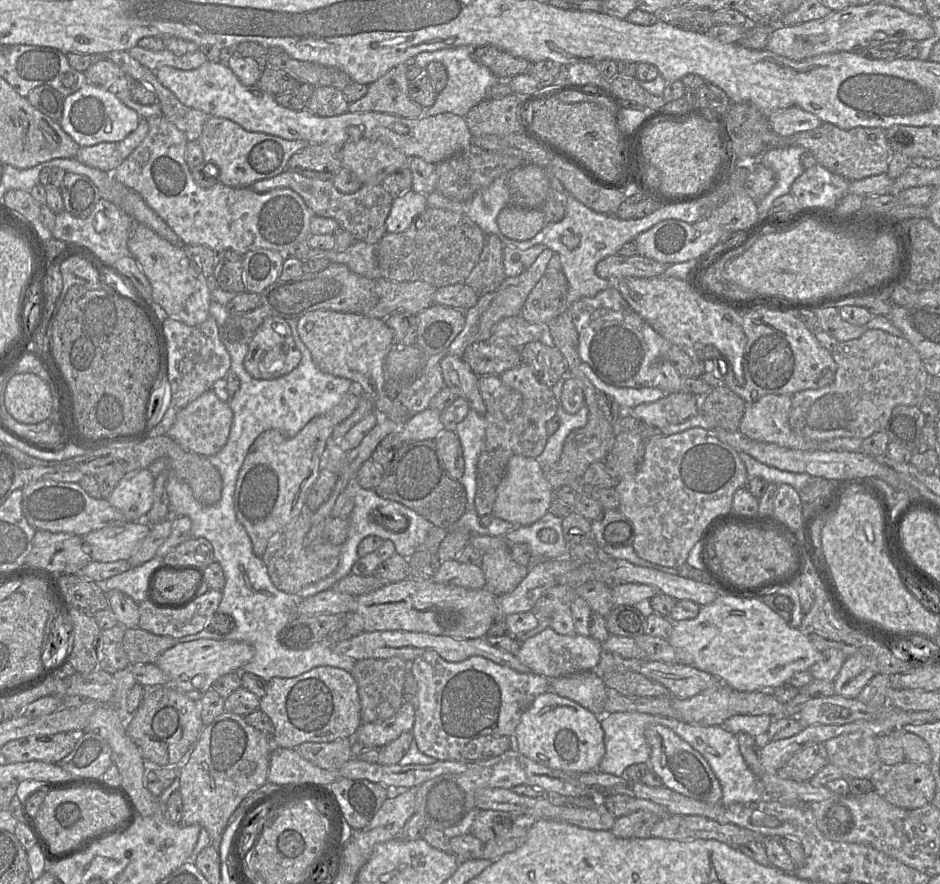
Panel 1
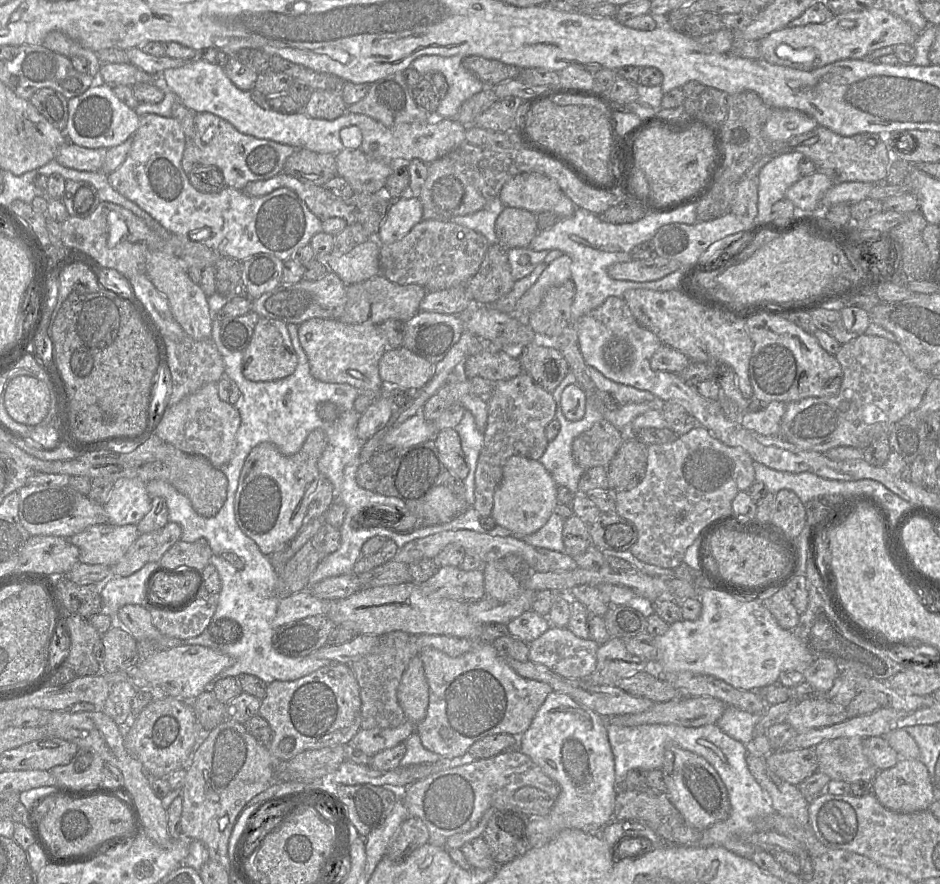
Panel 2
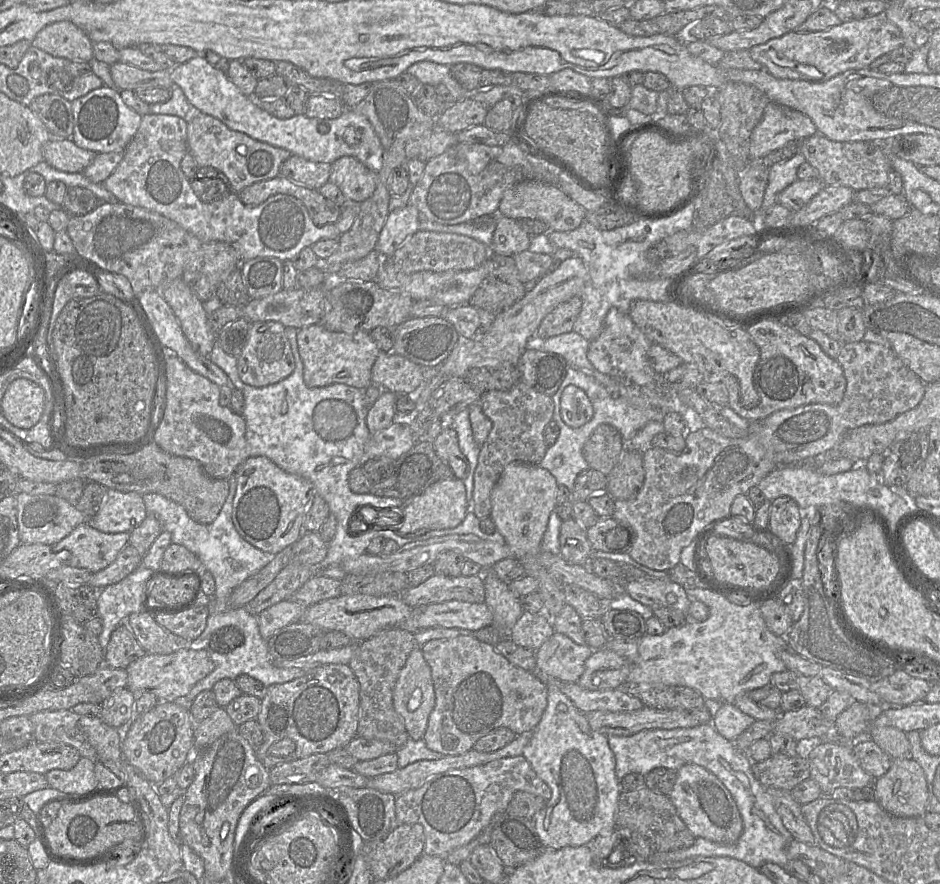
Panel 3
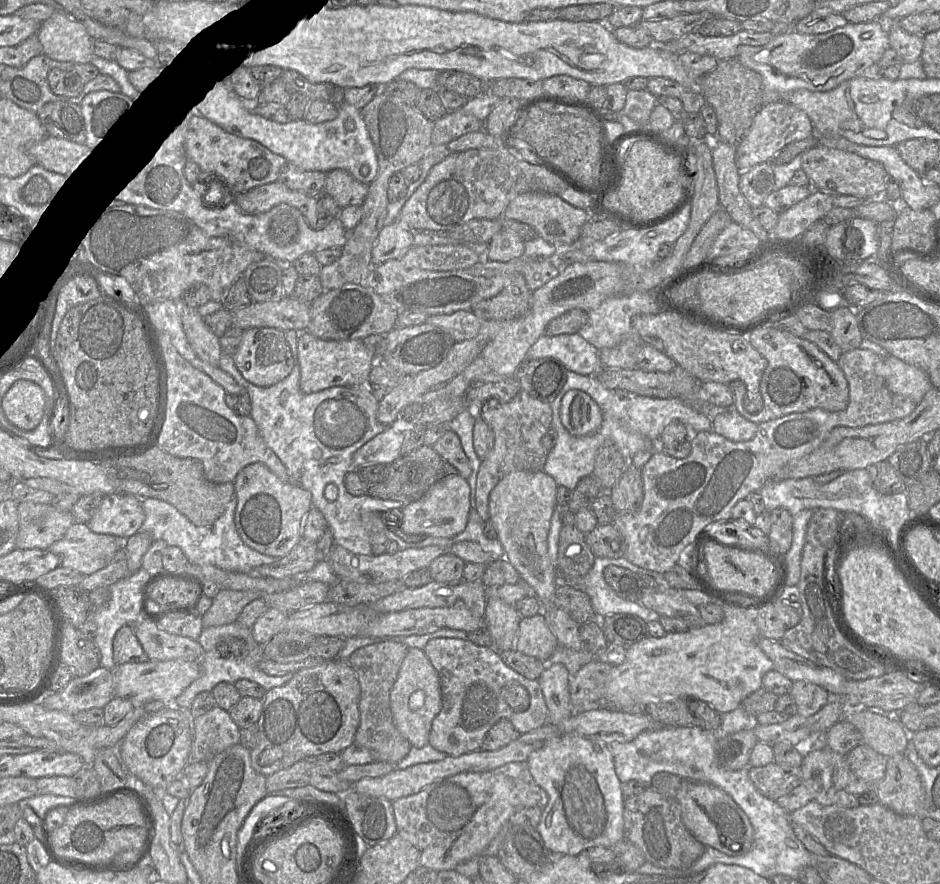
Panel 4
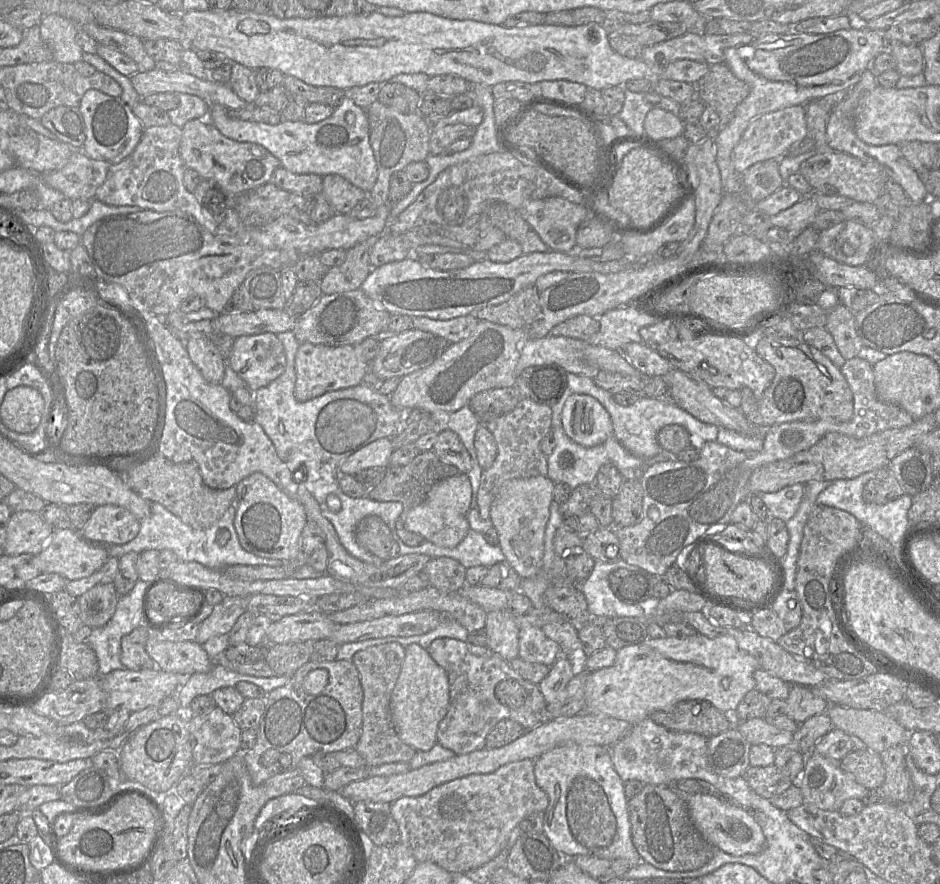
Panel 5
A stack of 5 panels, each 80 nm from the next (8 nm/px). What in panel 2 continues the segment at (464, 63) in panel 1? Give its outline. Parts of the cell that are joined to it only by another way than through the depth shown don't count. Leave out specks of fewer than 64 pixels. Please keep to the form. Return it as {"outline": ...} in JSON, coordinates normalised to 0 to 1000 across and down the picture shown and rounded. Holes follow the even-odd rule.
{"outline":[[[451,62],[437,72],[450,87],[468,81],[476,90],[477,103],[468,113],[461,130],[463,133],[484,133],[491,118],[517,98],[511,89],[494,77],[491,68],[489,62]]]}

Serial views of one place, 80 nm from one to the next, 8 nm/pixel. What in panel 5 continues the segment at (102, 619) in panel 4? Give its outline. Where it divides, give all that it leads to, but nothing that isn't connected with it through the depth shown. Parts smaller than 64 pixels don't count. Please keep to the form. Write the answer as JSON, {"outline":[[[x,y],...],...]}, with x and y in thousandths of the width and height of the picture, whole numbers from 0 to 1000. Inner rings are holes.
{"outline":[[[147,655],[136,672],[126,675],[123,691],[114,706],[98,712],[95,731],[102,740],[105,765],[134,757],[128,748],[129,723],[151,707],[150,676],[154,663]]]}

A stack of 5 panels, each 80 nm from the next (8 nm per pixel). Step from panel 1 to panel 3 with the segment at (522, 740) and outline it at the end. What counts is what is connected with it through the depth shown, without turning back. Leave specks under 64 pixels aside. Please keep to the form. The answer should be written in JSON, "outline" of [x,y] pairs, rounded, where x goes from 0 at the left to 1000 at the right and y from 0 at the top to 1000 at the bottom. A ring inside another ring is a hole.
{"outline":[[[591,775],[583,777],[581,802],[567,826],[564,839],[556,847],[555,855],[587,895],[586,903],[566,926],[579,957],[596,960],[624,956],[635,946],[645,945],[654,937],[654,921],[661,893],[654,874],[654,855],[647,843],[646,833],[632,827],[623,808],[614,802]]]}

